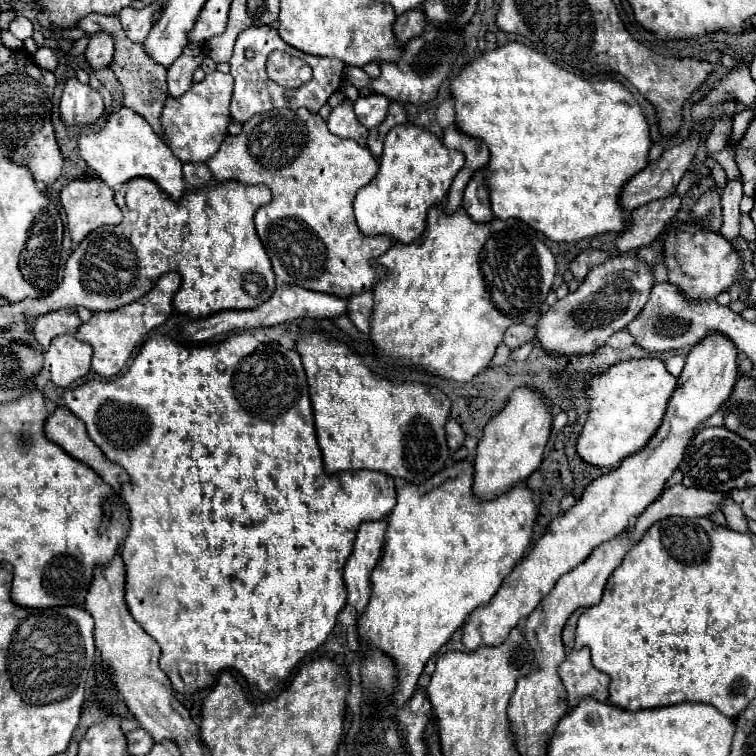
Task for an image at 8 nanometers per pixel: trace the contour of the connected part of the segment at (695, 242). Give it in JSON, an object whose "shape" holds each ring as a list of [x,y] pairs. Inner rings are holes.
{"shape":[[[679,224],[669,226],[663,236],[663,250],[665,250],[665,266],[669,282],[675,284],[681,294],[689,300],[713,300],[717,294],[727,292],[729,286],[739,278],[743,272],[743,258],[737,248],[723,240],[723,236],[701,230],[695,224]]]}

